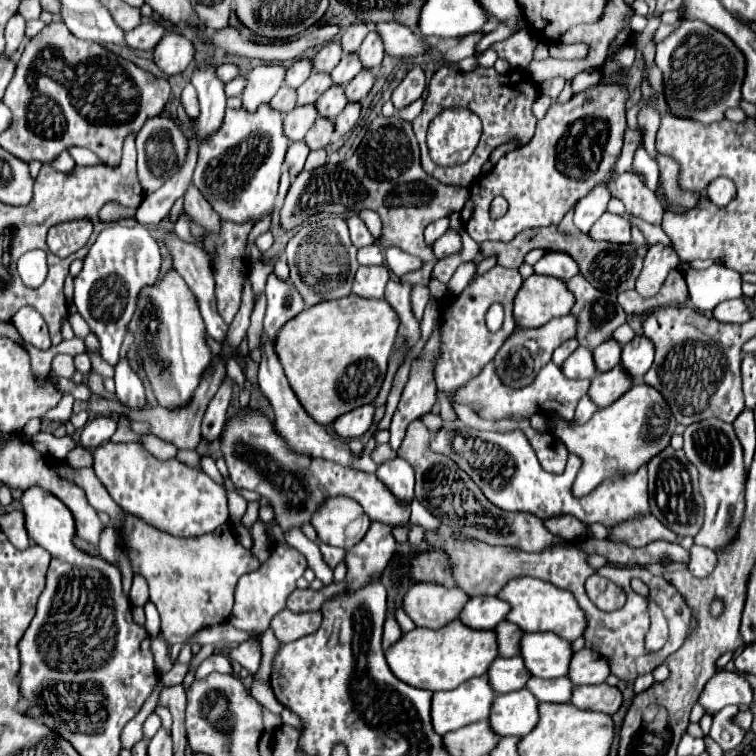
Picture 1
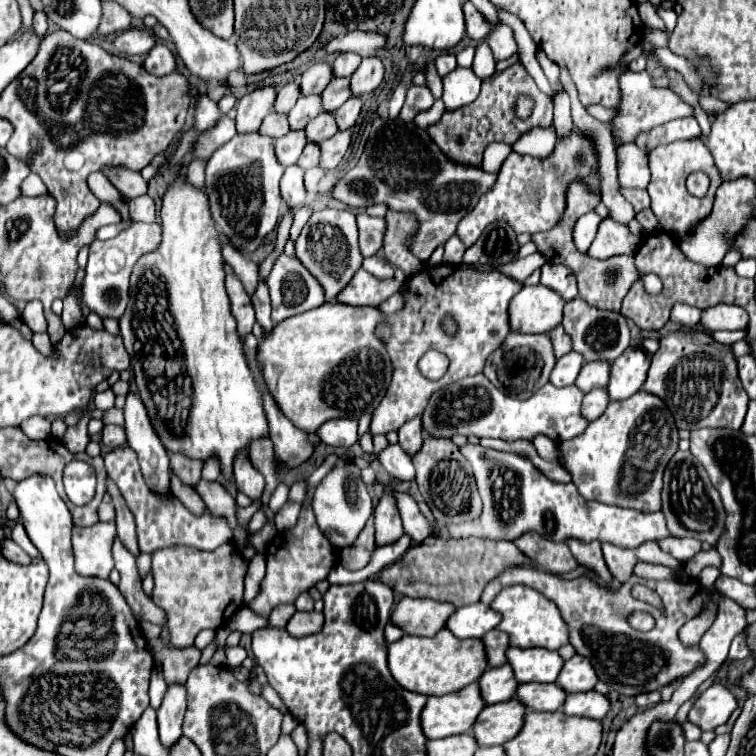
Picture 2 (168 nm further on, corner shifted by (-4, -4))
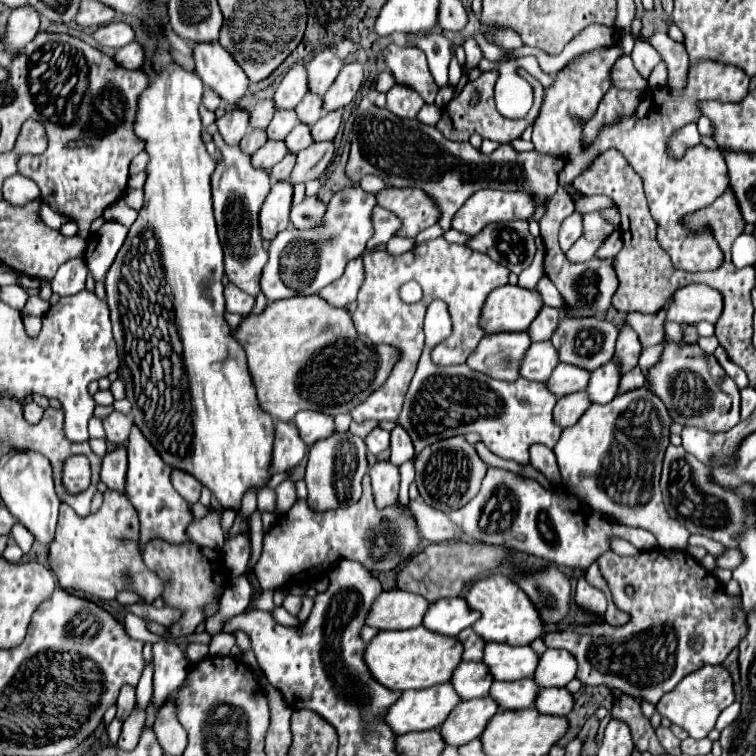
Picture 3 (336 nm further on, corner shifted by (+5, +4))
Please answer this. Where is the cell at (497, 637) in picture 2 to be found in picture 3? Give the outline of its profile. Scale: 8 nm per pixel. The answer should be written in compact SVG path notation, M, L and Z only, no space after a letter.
M471 627L465 629L465 631L461 631L457 639L459 639L459 641L463 643L463 647L465 647L465 651L463 651L463 661L481 661L481 659L483 659L485 641L483 641Z

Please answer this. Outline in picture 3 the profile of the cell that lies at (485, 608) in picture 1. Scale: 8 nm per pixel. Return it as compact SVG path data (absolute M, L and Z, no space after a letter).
M451 597L431 603L423 619L423 625L427 625L427 629L435 633L457 637L463 629L471 627L479 617L479 611L467 607L467 601L463 597Z

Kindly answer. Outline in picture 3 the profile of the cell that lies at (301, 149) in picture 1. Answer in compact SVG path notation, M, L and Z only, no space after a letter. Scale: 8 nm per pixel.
M289 181L273 183L271 193L267 195L259 223L261 223L261 235L263 239L273 239L279 231L285 231L289 225L289 211L291 211L291 201L293 201L293 185Z

